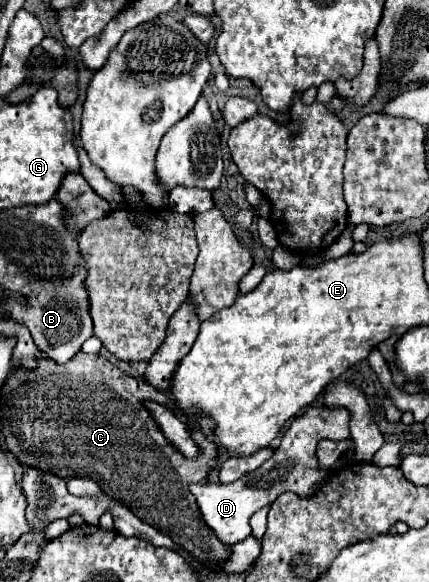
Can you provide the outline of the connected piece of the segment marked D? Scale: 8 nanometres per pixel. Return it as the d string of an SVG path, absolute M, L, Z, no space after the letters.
M309 408L303 416L293 420L289 430L281 438L281 446L261 468L257 468L251 474L245 474L243 478L231 484L211 484L211 482L191 484L191 494L195 496L205 522L213 528L217 538L221 538L221 542L229 546L245 540L251 534L249 518L257 510L261 510L263 506L269 506L283 492L293 492L299 498L313 496L321 488L321 484L325 484L331 472L345 468L343 462L331 468L319 466L317 444L323 438L335 440L335 442L349 438L349 412L345 408L337 408L337 410Z

